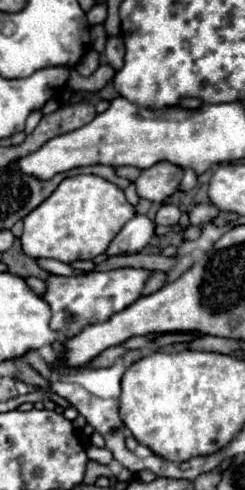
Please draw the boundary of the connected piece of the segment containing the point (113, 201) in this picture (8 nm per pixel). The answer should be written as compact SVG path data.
M76 175L64 179L58 189L38 205L24 219L24 233L20 237L26 255L52 257L62 263L72 263L78 259L94 259L104 253L114 235L136 215L134 205L124 197L124 191L98 177L98 175Z

